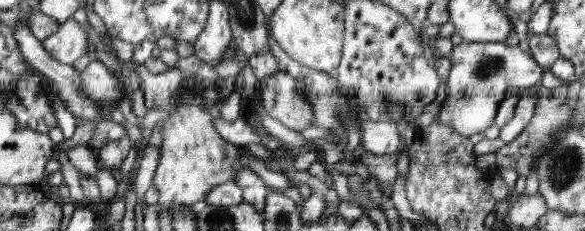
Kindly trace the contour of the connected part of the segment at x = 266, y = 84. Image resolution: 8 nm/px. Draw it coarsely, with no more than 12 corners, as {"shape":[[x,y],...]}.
{"shape":[[284,71],[258,86],[267,113],[299,133],[313,123],[305,84]]}

